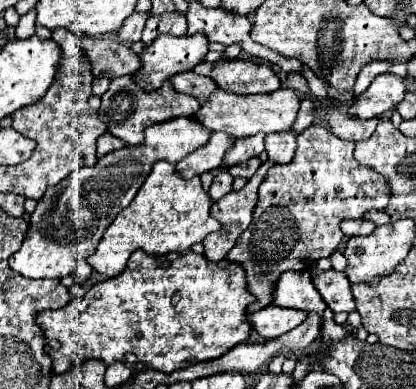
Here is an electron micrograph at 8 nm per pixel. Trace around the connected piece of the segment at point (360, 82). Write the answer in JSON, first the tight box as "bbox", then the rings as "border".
{"bbox":[353,60,393,96],"border":[[[371,60],[371,62],[367,62],[367,64],[361,68],[359,76],[357,76],[357,82],[355,82],[355,88],[353,88],[355,96],[361,96],[361,94],[367,90],[367,86],[371,84],[371,80],[373,80],[379,72],[387,72],[391,66],[393,66],[391,60]]]}

